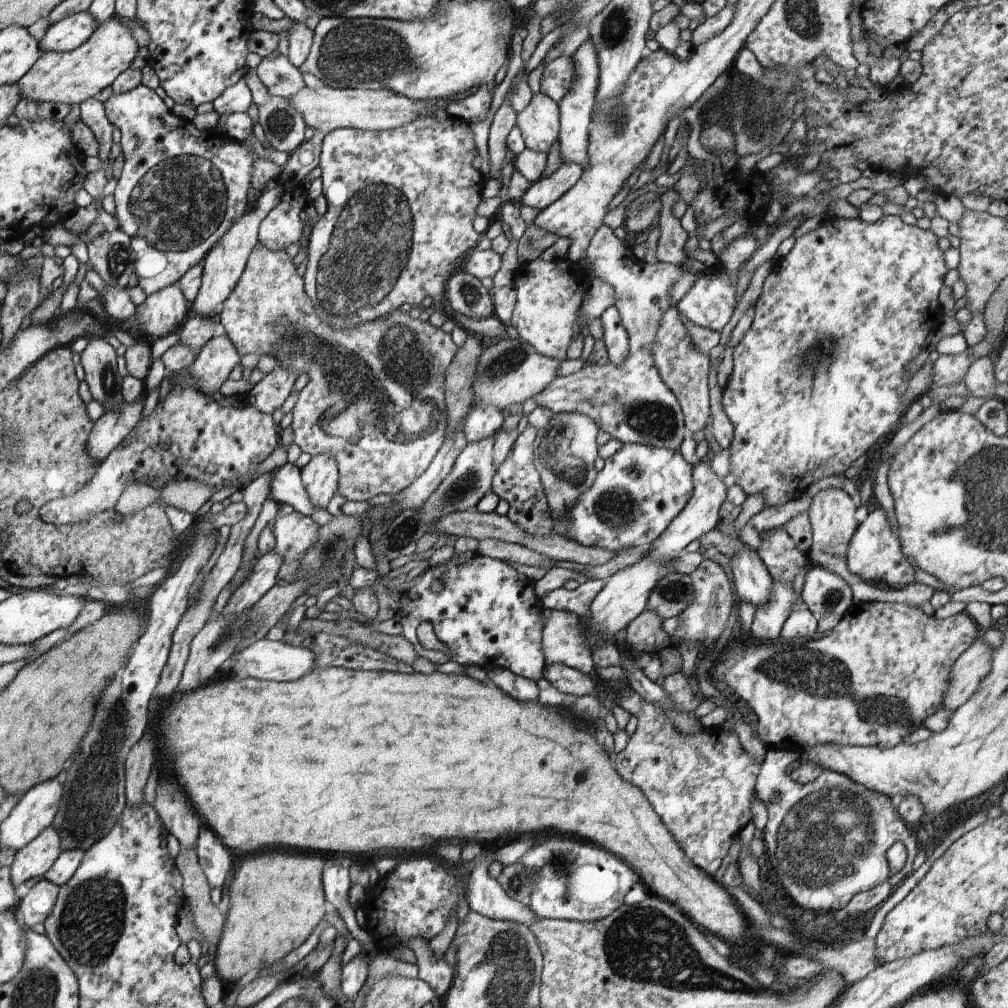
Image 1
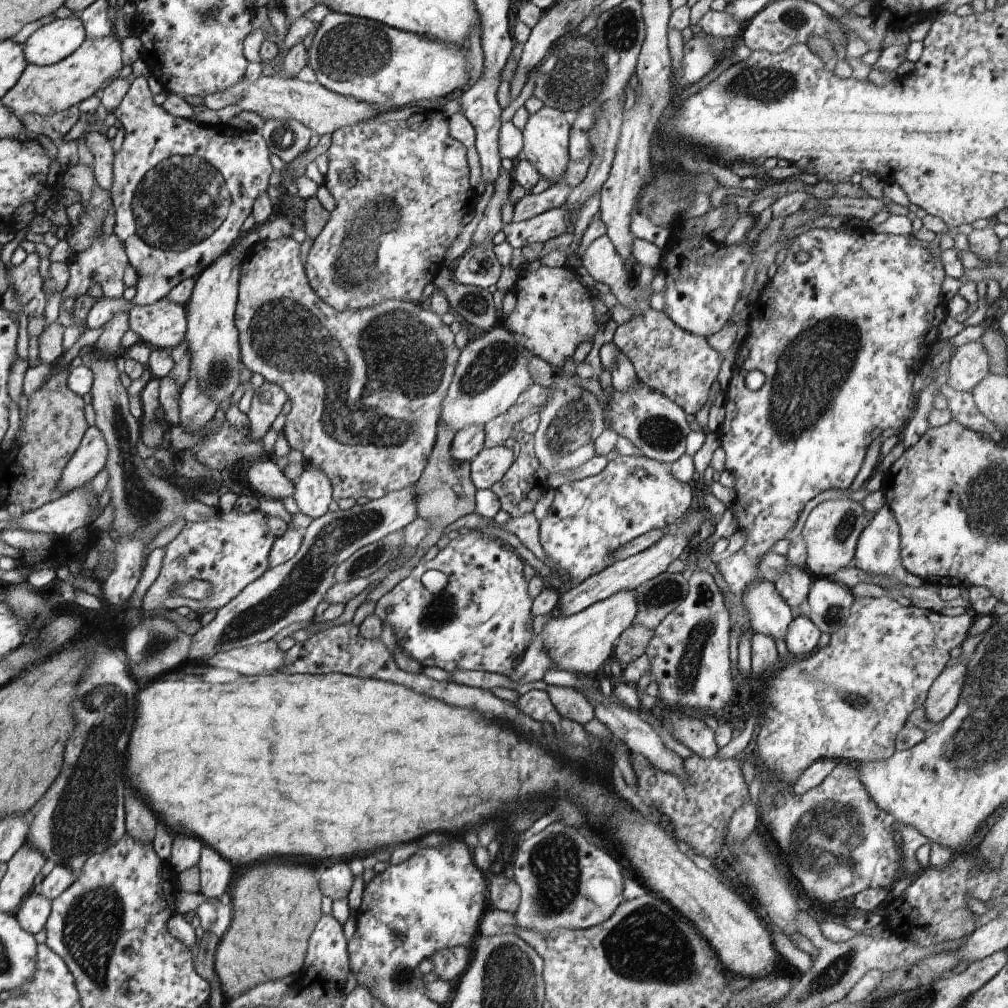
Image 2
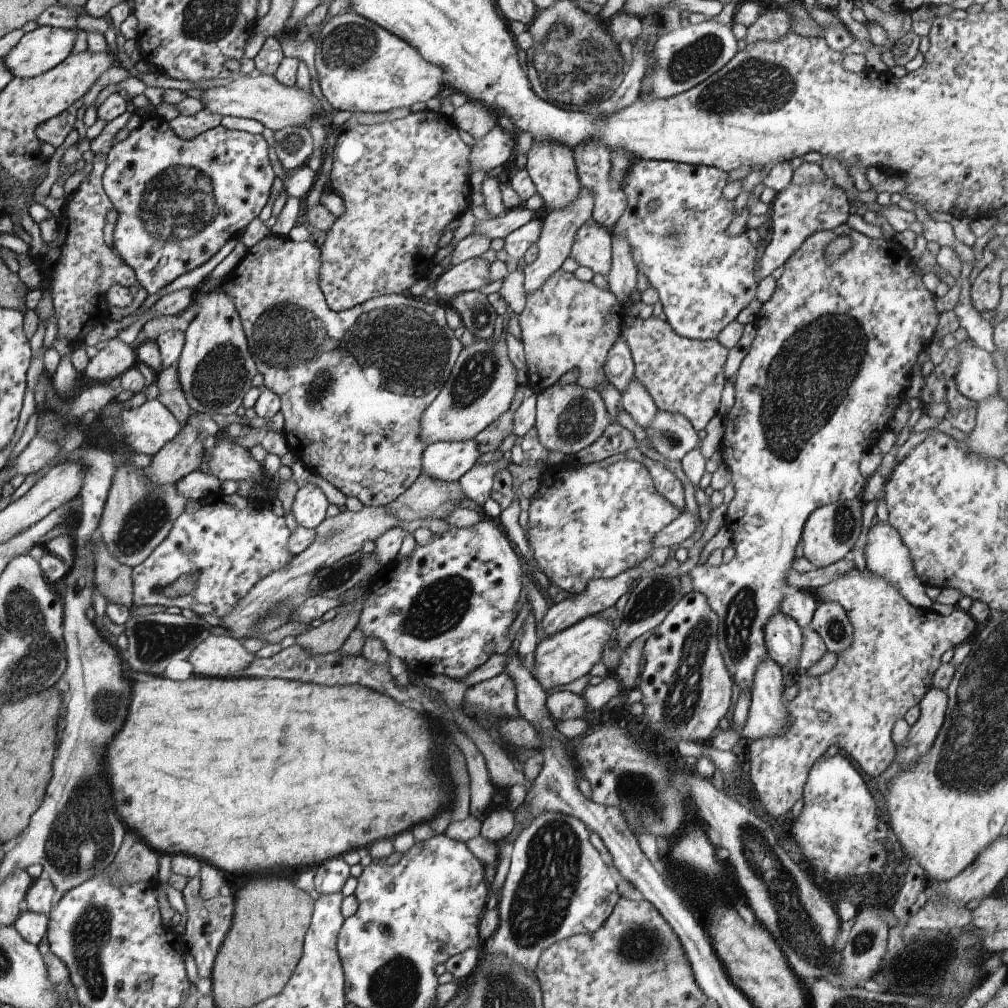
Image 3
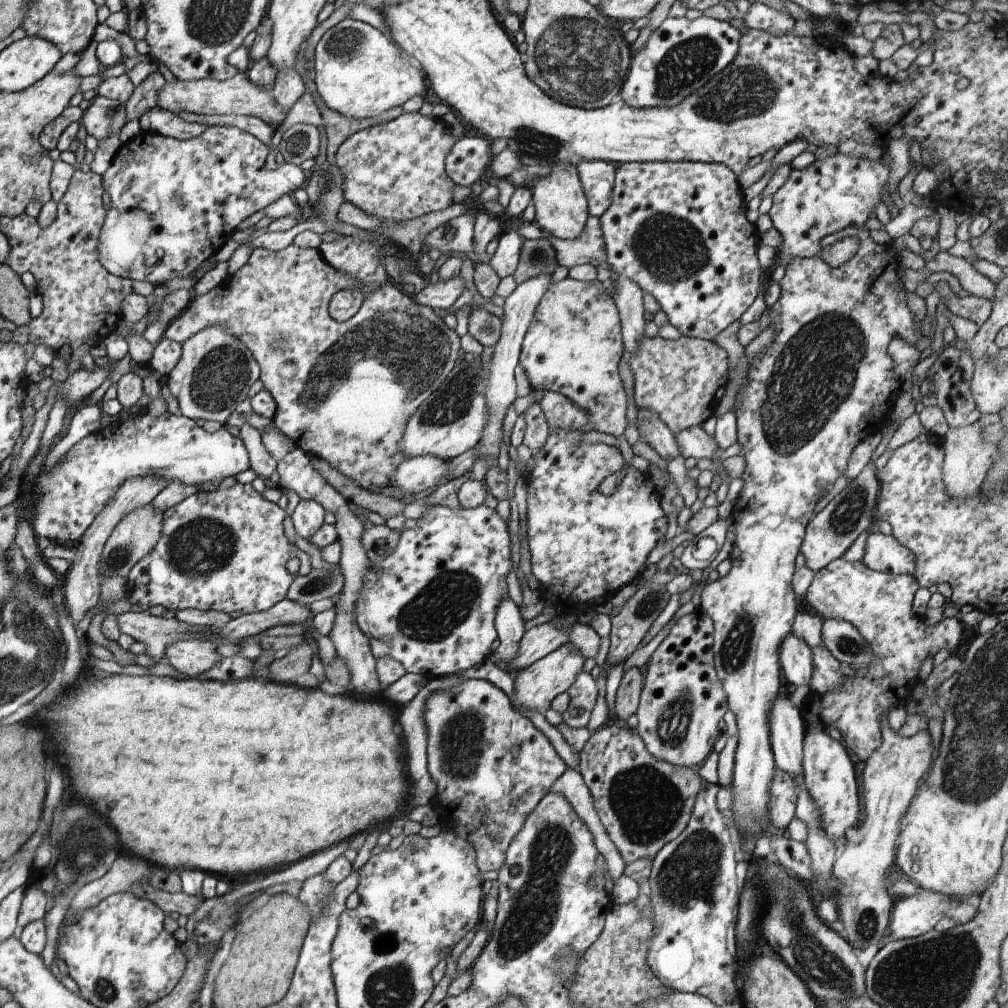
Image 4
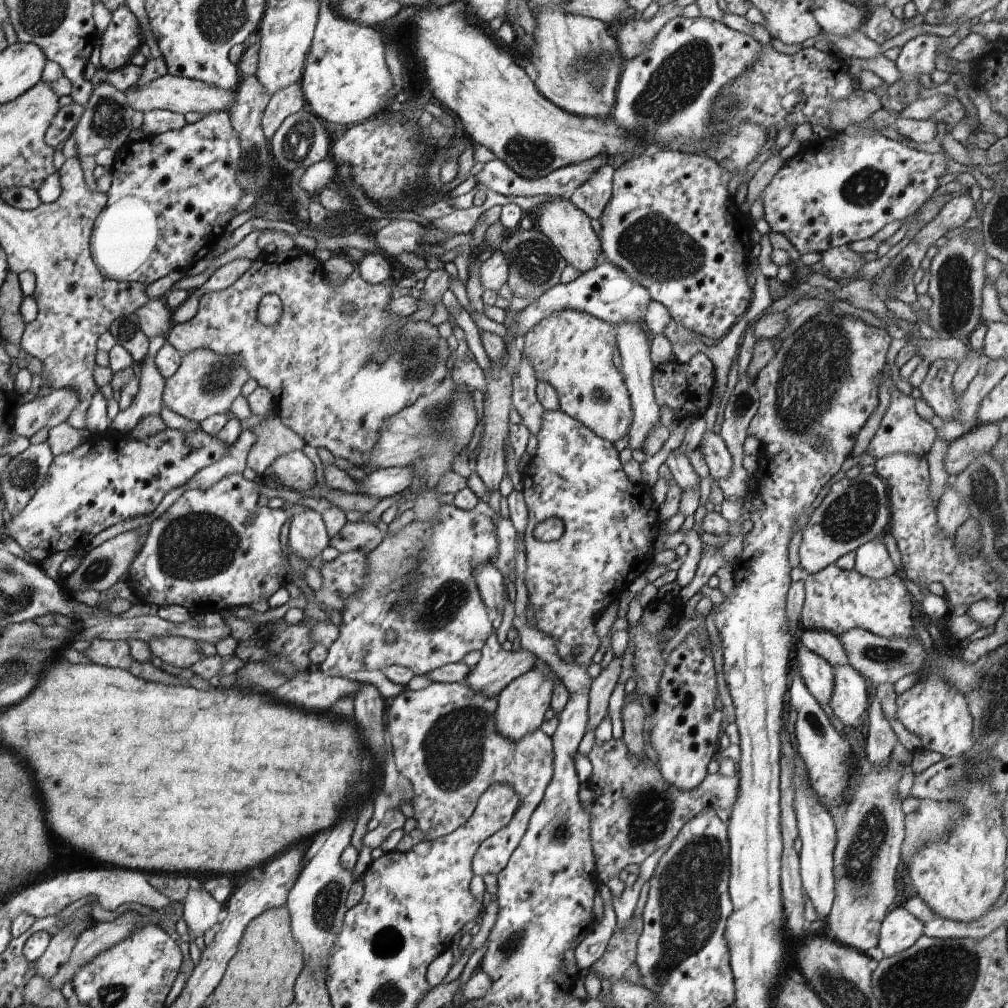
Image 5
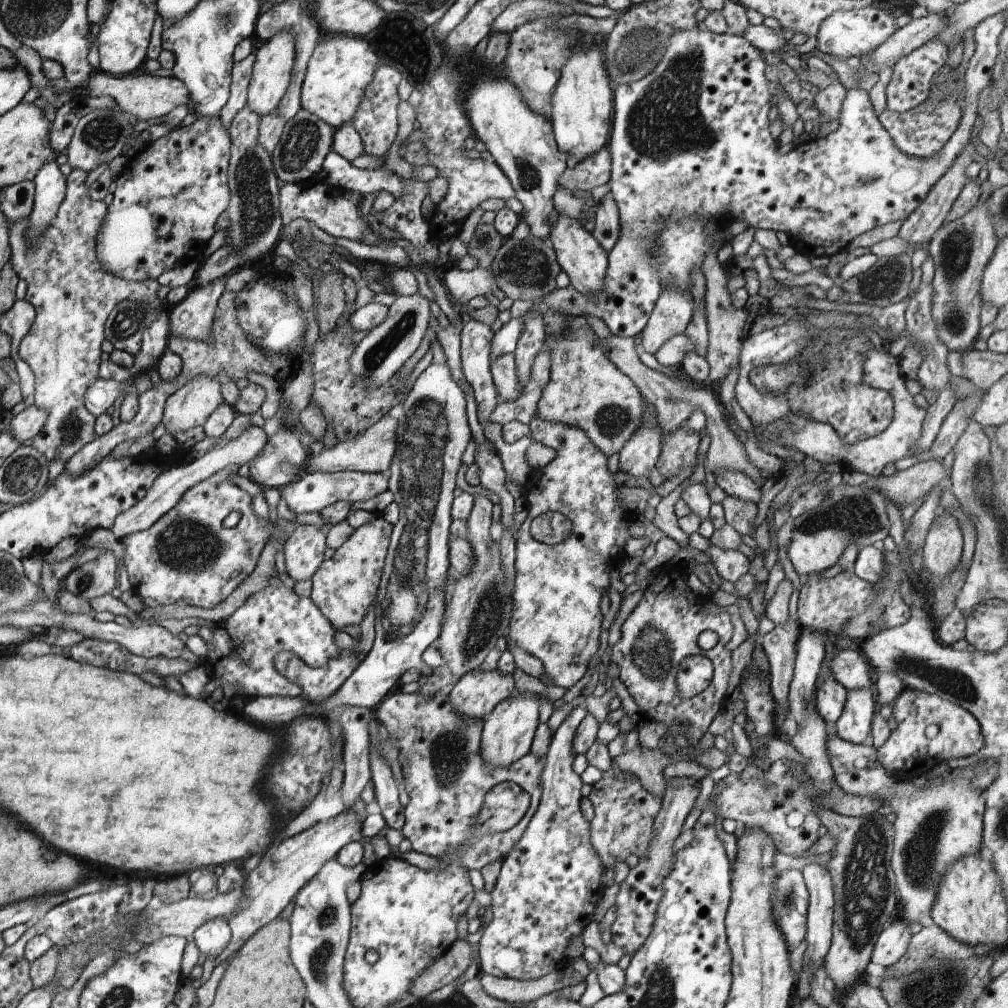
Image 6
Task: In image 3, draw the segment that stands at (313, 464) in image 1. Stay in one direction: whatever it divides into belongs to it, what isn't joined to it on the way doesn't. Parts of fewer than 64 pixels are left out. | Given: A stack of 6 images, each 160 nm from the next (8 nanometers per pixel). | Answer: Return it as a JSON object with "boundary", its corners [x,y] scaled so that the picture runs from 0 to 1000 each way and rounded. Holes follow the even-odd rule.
{"boundary":[[[303,480],[293,488],[289,508],[296,521],[313,525],[323,514],[325,502],[327,499],[315,482]]]}

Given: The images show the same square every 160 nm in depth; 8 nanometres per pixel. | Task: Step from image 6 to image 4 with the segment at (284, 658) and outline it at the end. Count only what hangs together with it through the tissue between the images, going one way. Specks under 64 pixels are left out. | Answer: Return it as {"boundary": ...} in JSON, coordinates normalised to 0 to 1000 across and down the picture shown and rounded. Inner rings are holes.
{"boundary":[[[481,500],[469,505],[457,502],[455,506],[431,501],[414,518],[413,524],[398,529],[389,550],[381,556],[368,557],[354,593],[353,615],[367,633],[373,654],[391,652],[405,668],[424,674],[459,668],[489,651],[486,643],[493,633],[491,611],[497,597],[506,593],[503,572],[508,554],[503,520]]]}

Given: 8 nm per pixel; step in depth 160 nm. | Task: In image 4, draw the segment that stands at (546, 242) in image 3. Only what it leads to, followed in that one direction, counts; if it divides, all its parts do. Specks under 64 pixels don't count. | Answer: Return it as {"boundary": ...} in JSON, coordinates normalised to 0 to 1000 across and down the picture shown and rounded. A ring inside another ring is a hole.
{"boundary":[[[544,269],[536,271],[534,274],[525,276],[519,281],[513,283],[512,287],[504,296],[501,296],[500,317],[498,317],[498,325],[495,327],[495,335],[490,349],[489,355],[485,359],[485,380],[483,383],[483,404],[487,413],[484,421],[479,427],[477,437],[474,440],[475,450],[480,454],[484,451],[494,451],[496,444],[496,437],[498,434],[497,423],[499,422],[502,406],[510,397],[512,393],[512,376],[510,375],[510,365],[515,361],[515,353],[517,350],[517,341],[521,334],[522,328],[526,323],[528,314],[531,313],[533,302],[536,300],[538,294],[548,280],[548,272]]]}

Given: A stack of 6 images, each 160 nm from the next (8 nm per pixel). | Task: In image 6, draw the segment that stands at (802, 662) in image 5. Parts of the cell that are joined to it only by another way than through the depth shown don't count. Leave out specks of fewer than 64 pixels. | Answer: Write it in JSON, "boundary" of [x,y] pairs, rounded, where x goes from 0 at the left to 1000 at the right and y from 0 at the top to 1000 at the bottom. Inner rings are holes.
{"boundary":[[[825,667],[817,668],[809,687],[809,702],[818,716],[830,716],[835,708],[840,685],[827,672]]]}

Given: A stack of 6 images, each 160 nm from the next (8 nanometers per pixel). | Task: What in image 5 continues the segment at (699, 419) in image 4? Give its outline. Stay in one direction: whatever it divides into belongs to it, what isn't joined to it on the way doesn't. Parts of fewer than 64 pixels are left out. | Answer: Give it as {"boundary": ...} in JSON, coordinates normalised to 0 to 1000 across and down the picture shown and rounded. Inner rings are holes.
{"boundary":[[[693,349],[683,359],[683,361],[673,361],[669,359],[657,359],[650,363],[648,381],[649,392],[653,404],[661,403],[667,409],[666,414],[671,421],[677,416],[696,413],[705,401],[704,395],[707,393],[709,368],[704,355]]]}

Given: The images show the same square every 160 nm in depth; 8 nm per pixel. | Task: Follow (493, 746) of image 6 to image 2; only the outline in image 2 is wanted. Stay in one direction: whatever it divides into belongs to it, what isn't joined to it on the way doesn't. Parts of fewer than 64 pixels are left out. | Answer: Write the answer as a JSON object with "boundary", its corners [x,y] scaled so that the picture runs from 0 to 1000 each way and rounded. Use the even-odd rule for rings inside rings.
{"boundary":[[[614,585],[568,610],[549,612],[538,629],[543,631],[545,648],[555,662],[569,669],[583,670],[596,664],[608,645],[609,635],[628,619],[631,610],[631,585]]]}

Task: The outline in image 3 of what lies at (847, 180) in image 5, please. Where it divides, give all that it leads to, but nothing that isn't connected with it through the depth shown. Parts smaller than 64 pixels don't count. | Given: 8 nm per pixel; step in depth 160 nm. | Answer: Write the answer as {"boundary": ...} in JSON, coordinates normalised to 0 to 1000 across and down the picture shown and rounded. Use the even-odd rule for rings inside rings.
{"boundary":[[[784,182],[779,188],[770,192],[763,211],[763,224],[767,227],[766,238],[760,244],[749,268],[752,281],[760,274],[764,274],[772,264],[776,264],[800,236],[812,229],[828,227],[841,218],[841,199],[840,194],[836,193],[835,187],[828,183],[825,185],[817,182],[803,184]]]}

